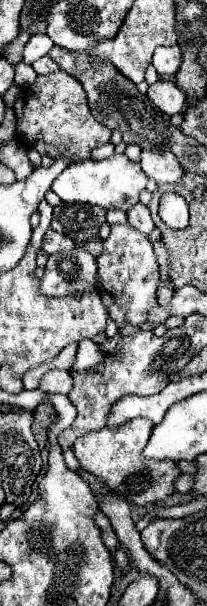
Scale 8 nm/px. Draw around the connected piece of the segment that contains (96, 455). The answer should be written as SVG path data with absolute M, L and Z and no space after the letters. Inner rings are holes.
M132 419L124 425L120 425L118 429L104 427L96 433L86 433L74 441L76 459L84 471L102 479L102 483L110 491L126 497L128 501L132 501L136 505L162 501L174 493L174 481L180 475L180 469L178 467L160 467L162 465L160 461L144 459L142 449L148 443L152 427L154 427L154 423L148 419Z

